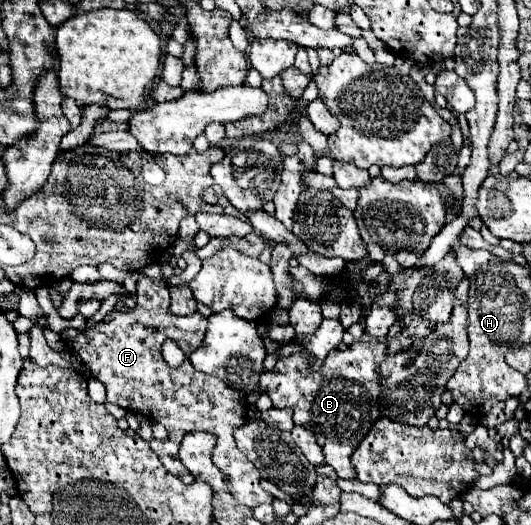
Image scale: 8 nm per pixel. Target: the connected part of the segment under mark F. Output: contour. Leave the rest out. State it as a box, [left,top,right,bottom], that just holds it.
[63,276,274,508]

